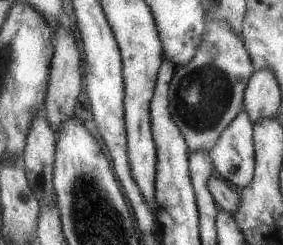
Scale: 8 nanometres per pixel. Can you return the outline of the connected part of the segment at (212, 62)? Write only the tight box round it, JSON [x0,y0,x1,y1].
[168,19,253,153]

